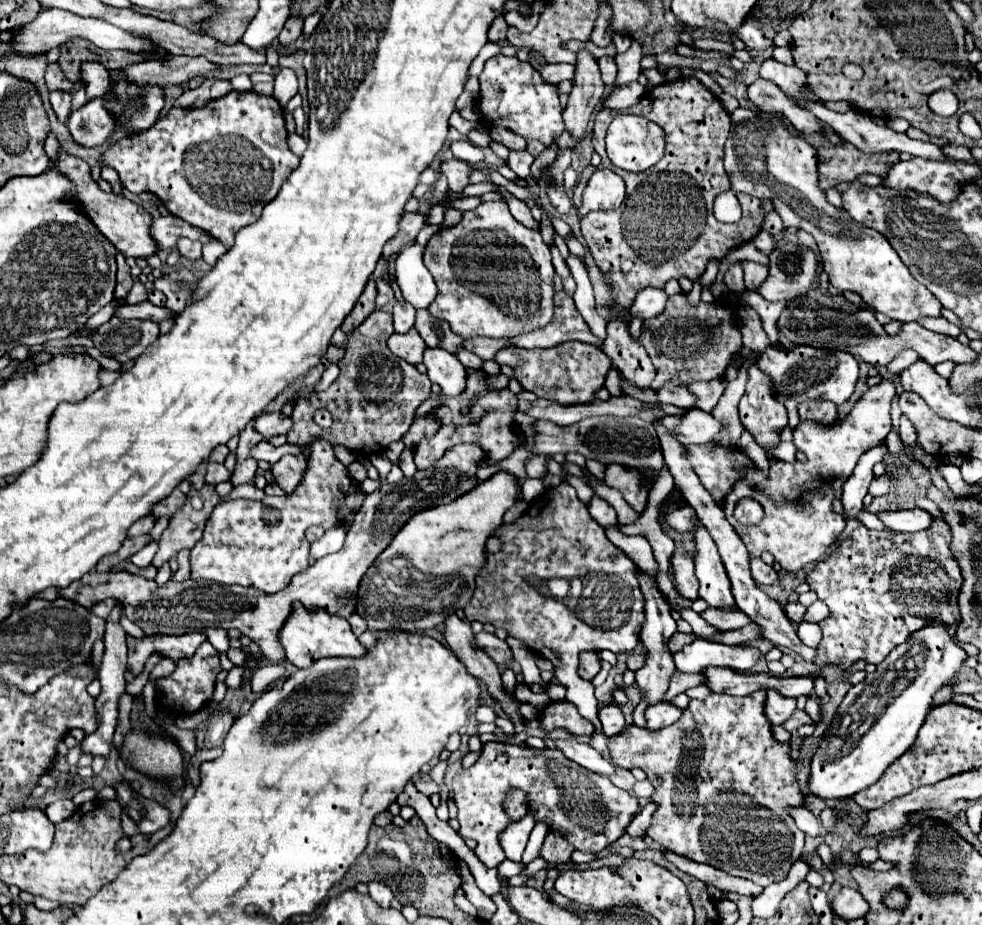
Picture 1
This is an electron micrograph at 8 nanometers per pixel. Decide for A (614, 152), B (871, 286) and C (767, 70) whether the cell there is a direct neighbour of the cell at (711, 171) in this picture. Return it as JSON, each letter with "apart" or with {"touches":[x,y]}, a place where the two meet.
{"A":{"touches":[645,119]},"B":{"touches":[723,153]},"C":"apart"}

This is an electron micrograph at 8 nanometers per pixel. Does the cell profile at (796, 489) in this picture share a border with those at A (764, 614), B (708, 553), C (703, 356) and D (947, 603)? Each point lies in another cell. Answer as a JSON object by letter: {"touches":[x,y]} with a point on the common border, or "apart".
{"A":{"touches":[735,532]},"B":"apart","C":"apart","D":{"touches":[818,561]}}

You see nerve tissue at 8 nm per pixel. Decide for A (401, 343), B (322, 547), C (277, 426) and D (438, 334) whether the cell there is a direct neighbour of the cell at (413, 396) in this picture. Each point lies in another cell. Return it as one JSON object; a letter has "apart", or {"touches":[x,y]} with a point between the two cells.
{"A":{"touches":[398,355]},"B":"apart","C":{"touches":[291,426]},"D":"apart"}

